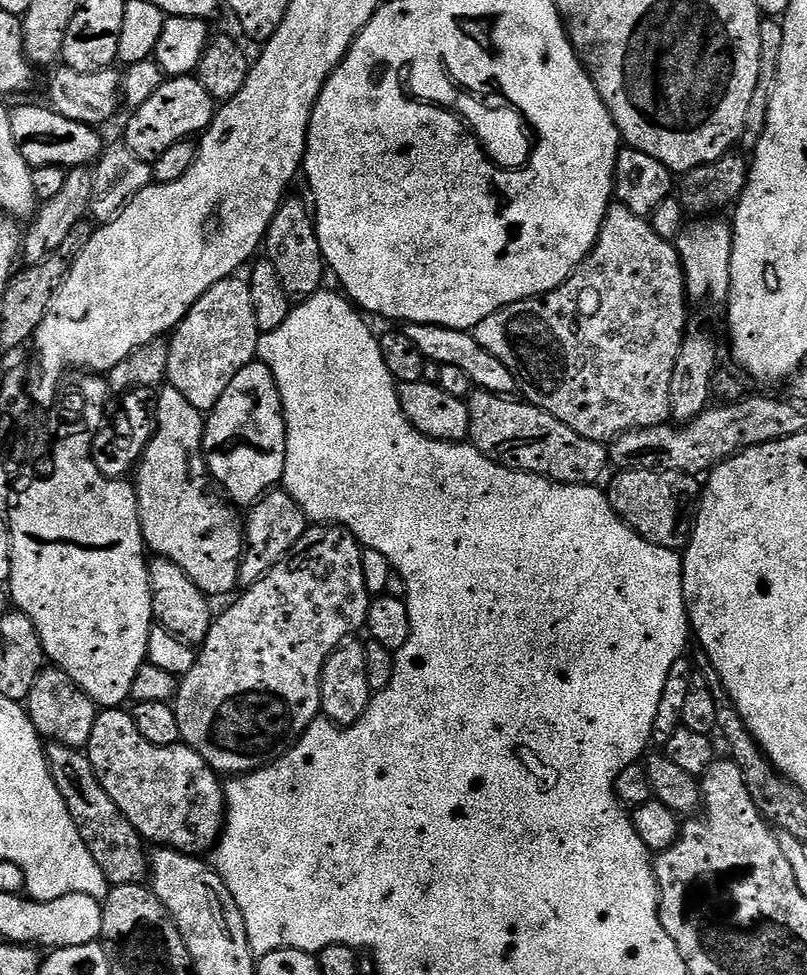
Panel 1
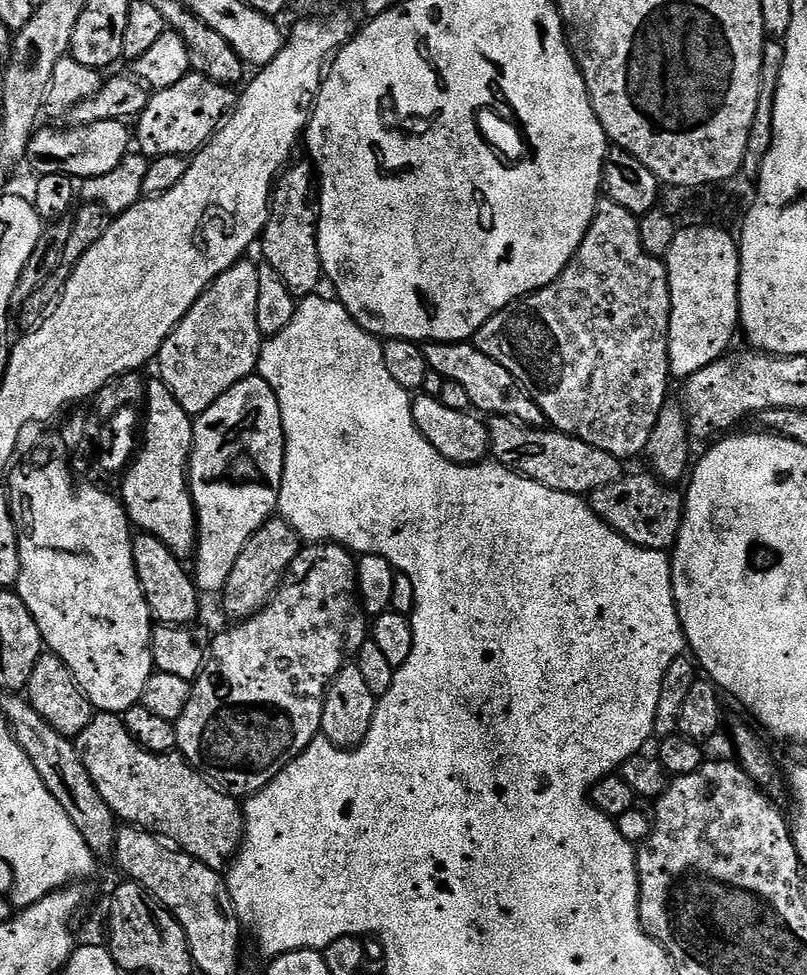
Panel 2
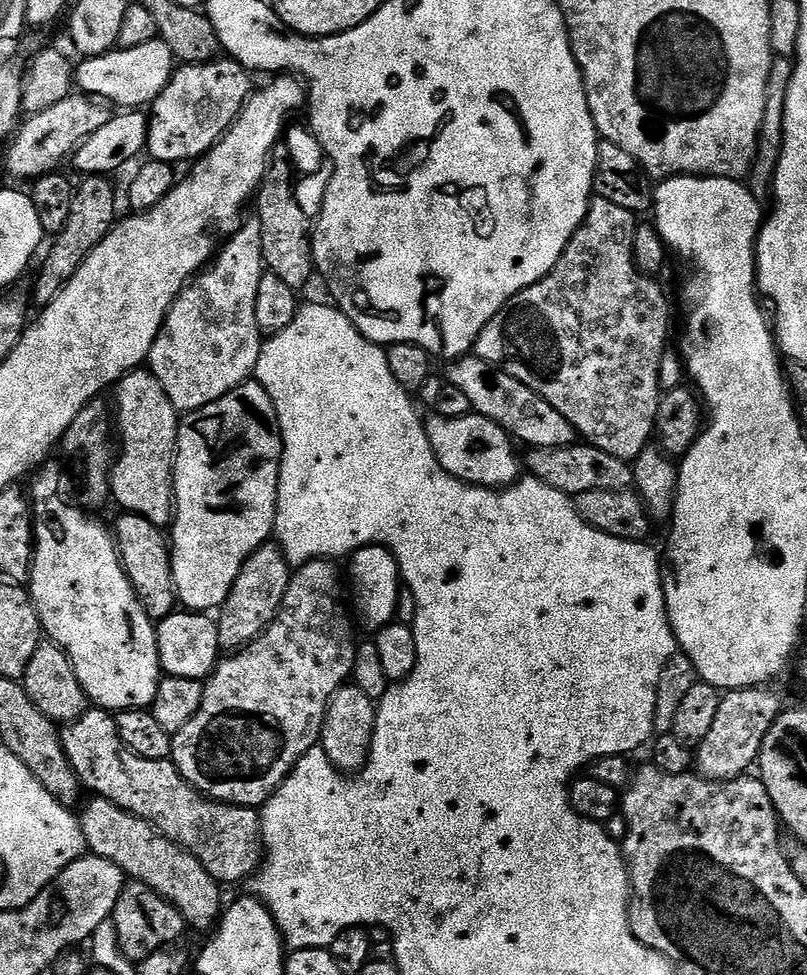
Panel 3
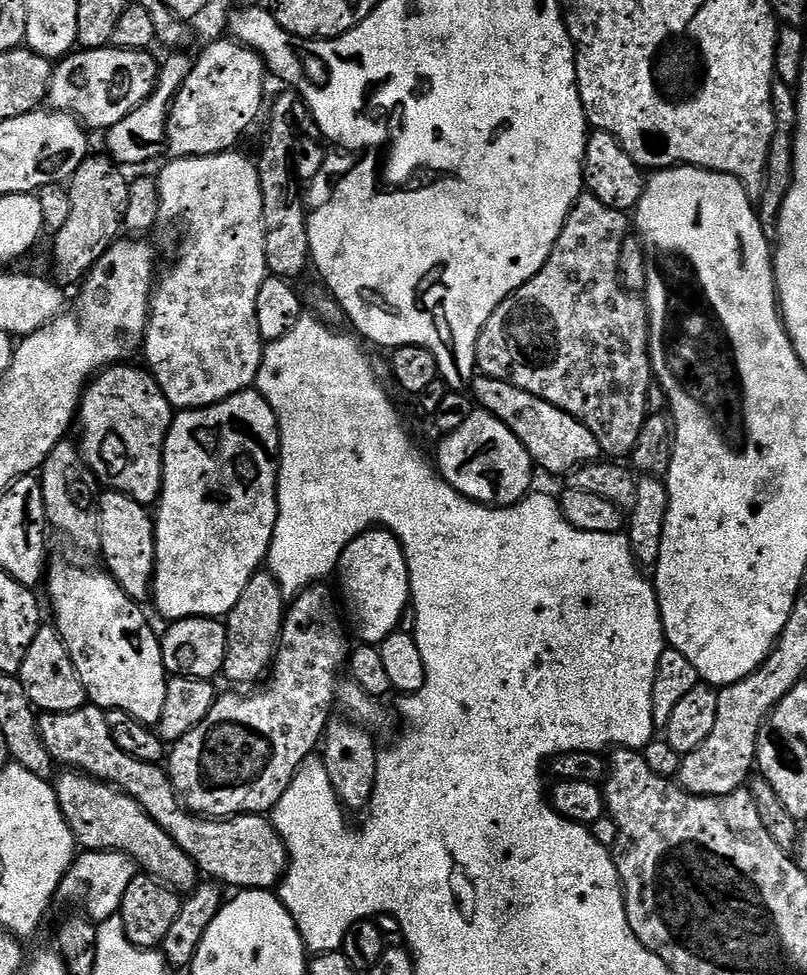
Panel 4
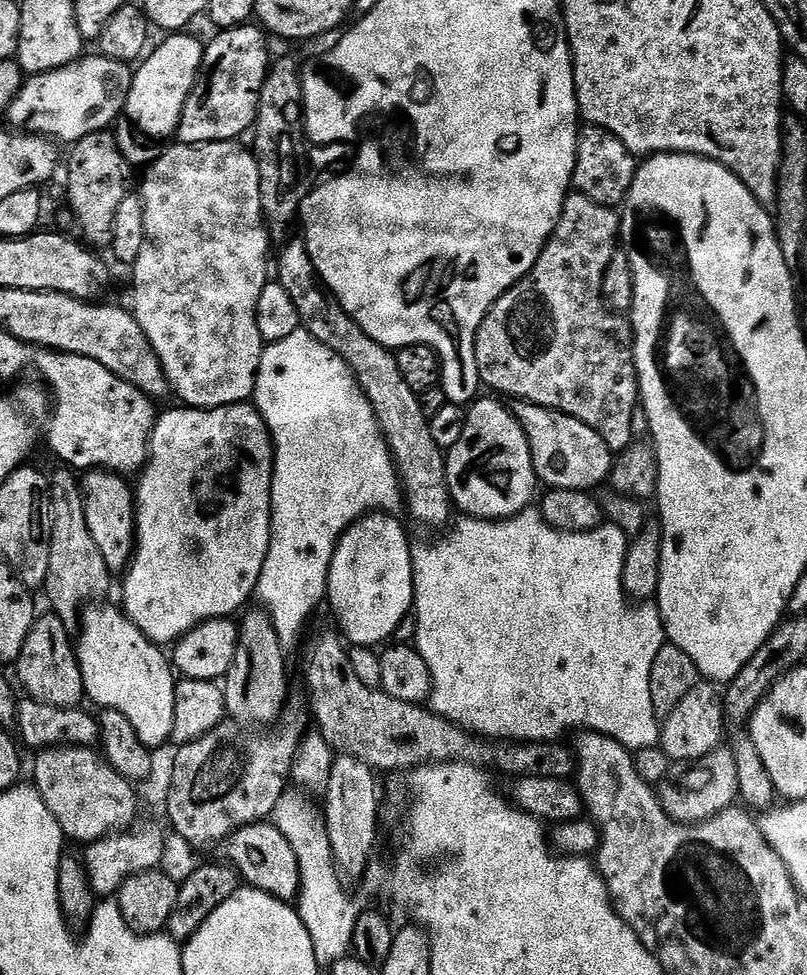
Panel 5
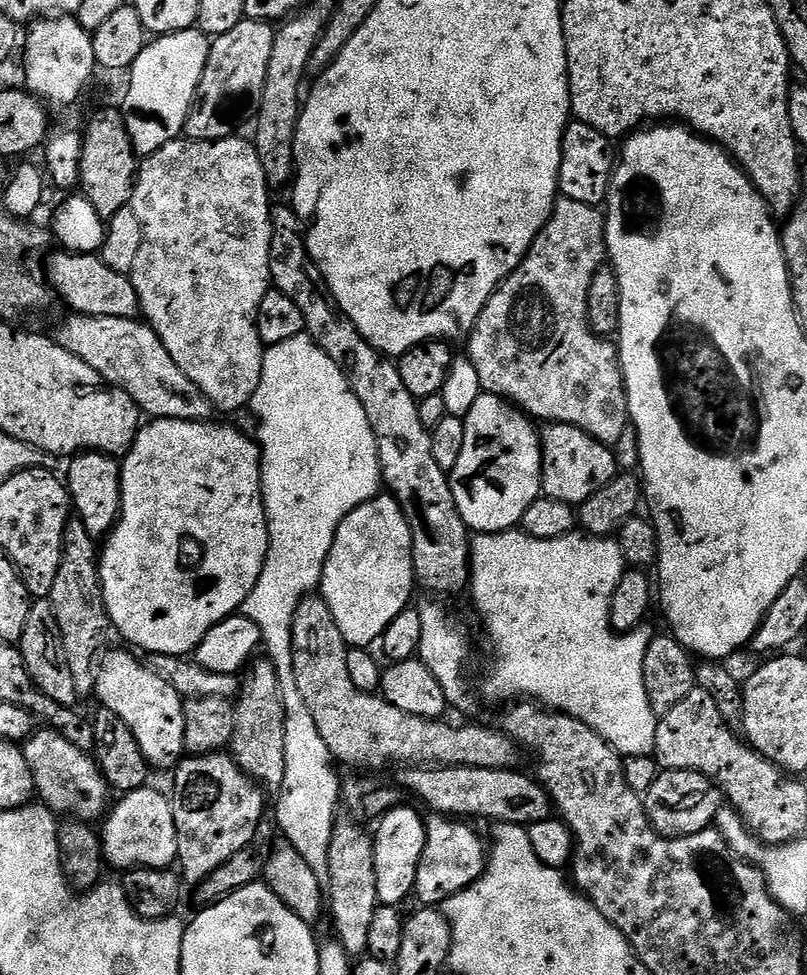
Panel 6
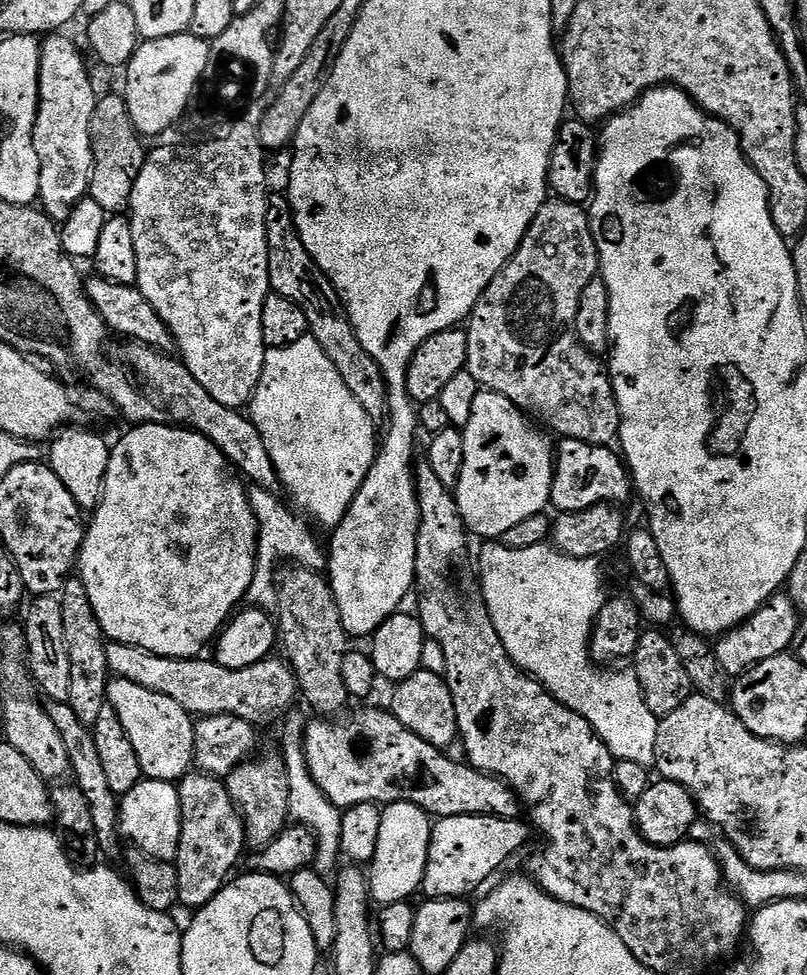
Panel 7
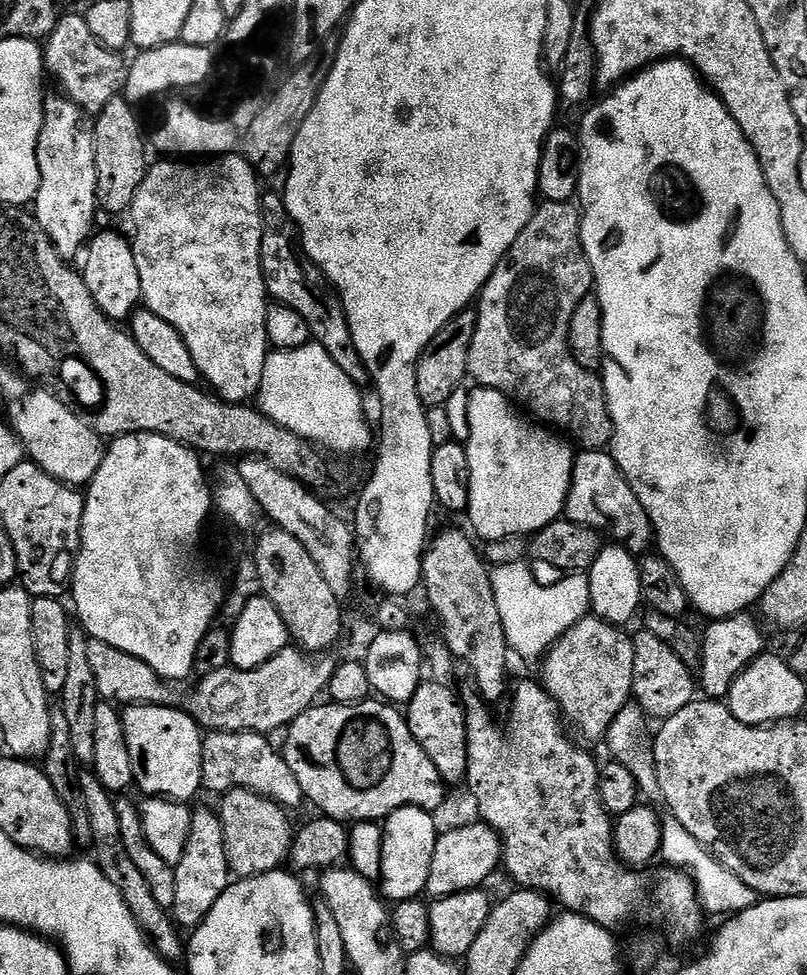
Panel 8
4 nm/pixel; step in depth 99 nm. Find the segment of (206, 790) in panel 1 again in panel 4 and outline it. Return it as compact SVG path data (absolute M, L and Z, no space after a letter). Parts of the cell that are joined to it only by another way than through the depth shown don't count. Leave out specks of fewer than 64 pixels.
M89 702L78 710L45 712L38 721L42 742L46 746L46 750L50 750L53 761L57 765L64 764L60 766L79 770L85 776L92 776L95 780L102 780L105 784L110 784L112 787L130 794L130 798L134 798L134 802L138 802L138 806L142 806L142 810L146 810L146 814L150 814L150 818L154 818L154 822L158 822L158 826L162 830L166 830L166 834L170 834L170 838L174 838L176 845L196 863L197 869L203 875L205 872L205 877L224 886L229 884L232 890L272 890L284 879L284 874L288 871L288 851L278 830L267 815L209 818L188 811L180 797L177 796L172 779L168 777L167 771L160 764L151 764L142 762L138 758L130 758L130 754L126 754L118 747L118 742L114 742L114 734L110 734L105 709L98 708Z

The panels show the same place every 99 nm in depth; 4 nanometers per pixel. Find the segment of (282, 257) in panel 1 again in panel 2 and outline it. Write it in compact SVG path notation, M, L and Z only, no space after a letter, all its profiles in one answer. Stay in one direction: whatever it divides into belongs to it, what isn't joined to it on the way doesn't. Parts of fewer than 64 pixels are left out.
M297 159L295 162L289 163L287 167L281 171L276 178L276 183L272 185L272 202L268 213L268 221L264 227L264 233L260 235L258 241L258 249L264 257L263 263L274 266L274 270L278 270L278 274L282 277L282 282L286 282L286 290L290 290L290 294L297 298L311 296L317 291L316 288L325 279L324 267L320 261L318 254L318 212L314 207L314 168L307 159Z

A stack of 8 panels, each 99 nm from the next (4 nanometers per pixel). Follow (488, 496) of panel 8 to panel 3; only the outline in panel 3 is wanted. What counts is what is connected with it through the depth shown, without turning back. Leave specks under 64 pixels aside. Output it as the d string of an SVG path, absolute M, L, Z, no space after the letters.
M432 414L432 417L424 420L424 429L442 470L454 478L467 484L479 484L482 488L497 490L503 490L521 479L522 460L516 457L517 445L508 432L498 426L498 422L490 422L490 418L475 414L458 418Z

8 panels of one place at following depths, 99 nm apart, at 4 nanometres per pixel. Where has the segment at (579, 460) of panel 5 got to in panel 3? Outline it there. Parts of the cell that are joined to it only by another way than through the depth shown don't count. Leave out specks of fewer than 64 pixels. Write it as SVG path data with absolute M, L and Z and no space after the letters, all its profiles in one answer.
M475 354L453 360L447 368L447 383L458 386L458 390L470 398L472 412L490 418L490 422L498 422L498 426L502 426L513 441L528 444L529 449L567 448L569 444L577 443L578 437L570 422L566 422L566 418L562 418L562 414L558 414L558 410L554 410L546 398L530 390L530 386L518 382L518 378L506 374L503 368L495 368Z

